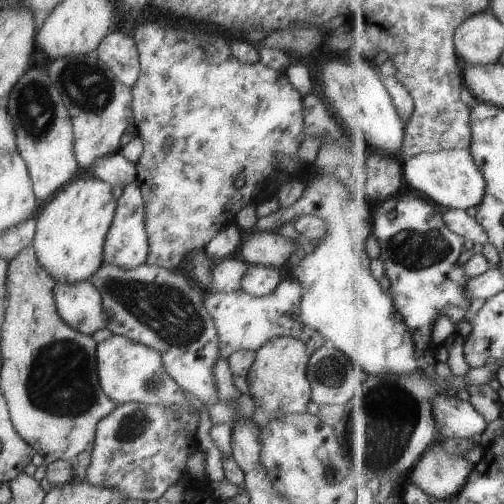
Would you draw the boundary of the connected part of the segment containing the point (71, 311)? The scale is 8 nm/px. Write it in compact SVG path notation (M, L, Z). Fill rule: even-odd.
M89 280L76 284L55 282L53 293L58 314L74 330L92 335L106 328L108 316L102 306L102 297Z

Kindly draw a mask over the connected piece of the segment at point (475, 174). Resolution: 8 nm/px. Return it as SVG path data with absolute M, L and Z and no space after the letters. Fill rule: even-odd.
M467 148L444 149L440 152L426 152L405 160L405 179L416 190L424 192L428 198L441 205L442 208L470 210L472 206L482 204L488 192L488 180L474 158L474 152Z

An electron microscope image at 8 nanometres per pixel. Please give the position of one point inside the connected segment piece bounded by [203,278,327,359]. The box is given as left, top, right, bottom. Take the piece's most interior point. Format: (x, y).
(243, 322)

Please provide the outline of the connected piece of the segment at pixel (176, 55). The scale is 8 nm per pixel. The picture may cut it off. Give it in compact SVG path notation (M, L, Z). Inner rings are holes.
M164 21L148 22L136 28L134 42L138 50L140 62L140 74L136 84L132 86L132 110L134 122L138 128L138 134L144 142L142 158L137 162L137 181L141 186L145 206L145 229L148 237L148 258L146 262L150 265L176 270L176 267L186 256L190 256L192 250L202 250L226 225L234 222L234 217L244 206L248 204L259 205L261 202L276 195L280 186L286 184L292 177L298 177L308 182L313 169L302 166L298 160L298 149L304 138L304 104L303 96L290 84L285 72L278 72L273 68L264 66L261 61L254 64L242 64L234 56L230 58L230 46L228 40L224 40L218 34L184 30L176 28L172 24L165 24ZM238 176L244 176L245 183L241 187L234 184Z

